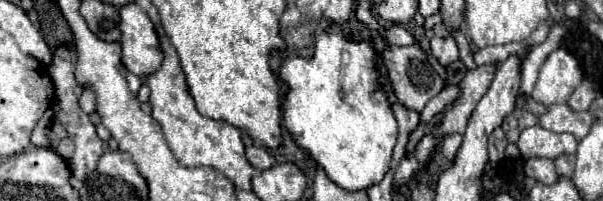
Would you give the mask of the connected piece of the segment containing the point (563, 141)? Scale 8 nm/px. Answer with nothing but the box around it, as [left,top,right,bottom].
[517,126,577,160]

